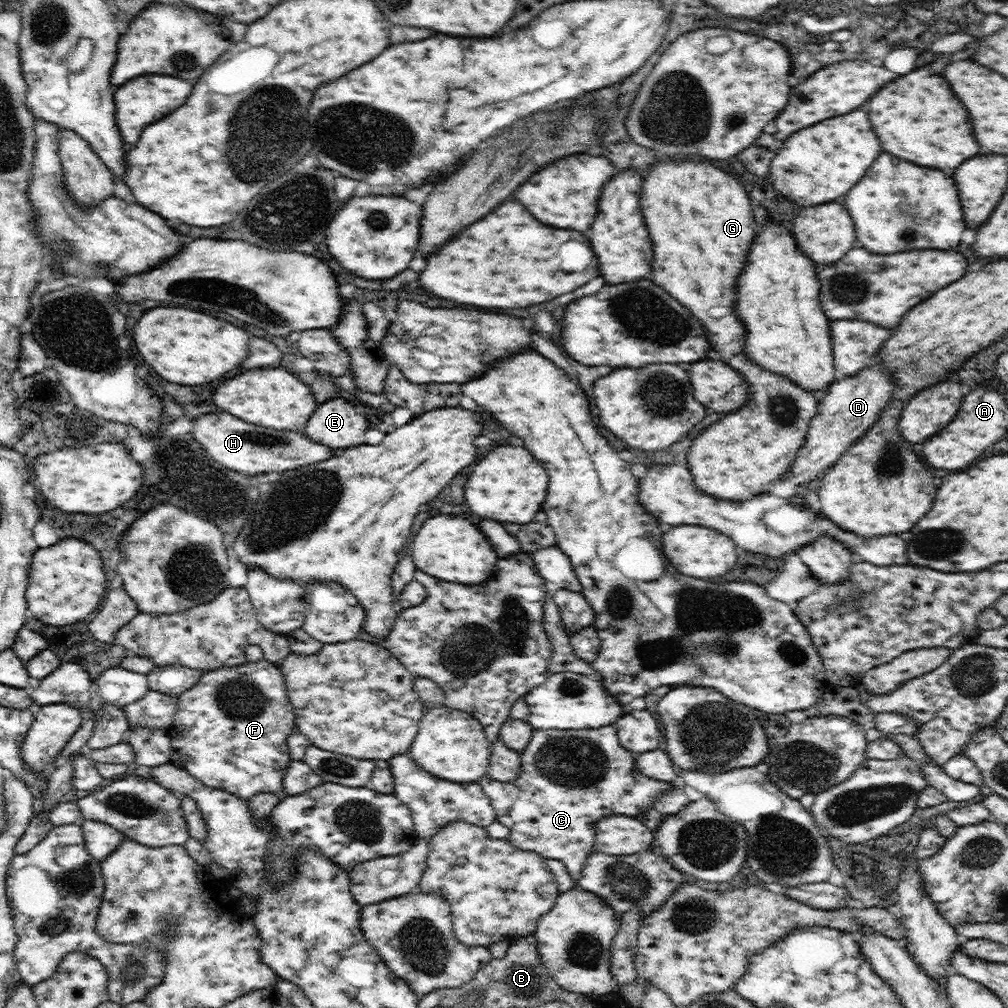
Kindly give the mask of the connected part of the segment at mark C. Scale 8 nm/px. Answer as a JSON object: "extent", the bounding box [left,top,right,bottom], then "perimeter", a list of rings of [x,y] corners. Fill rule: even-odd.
{"extent":[478,725,676,886],"perimeter":[[[612,725],[582,730],[533,729],[533,735],[530,739],[530,742],[521,752],[521,765],[519,770],[520,776],[518,776],[514,782],[501,782],[495,779],[490,780],[490,778],[485,776],[478,781],[478,784],[480,784],[483,792],[488,795],[494,810],[497,812],[498,822],[510,829],[510,834],[507,838],[510,841],[510,844],[513,844],[516,848],[521,848],[522,850],[537,852],[545,859],[555,858],[556,860],[560,860],[560,862],[565,864],[566,870],[569,870],[570,874],[574,877],[575,886],[578,886],[578,879],[580,878],[581,870],[585,867],[585,862],[588,860],[589,854],[593,853],[595,850],[597,822],[600,819],[604,819],[605,816],[612,815],[626,815],[636,817],[641,812],[646,812],[646,810],[649,808],[653,808],[654,801],[662,793],[669,793],[672,788],[676,788],[673,782],[668,783],[643,776],[641,770],[636,768],[634,755],[635,754],[631,750],[624,748],[619,743],[617,730]]]}

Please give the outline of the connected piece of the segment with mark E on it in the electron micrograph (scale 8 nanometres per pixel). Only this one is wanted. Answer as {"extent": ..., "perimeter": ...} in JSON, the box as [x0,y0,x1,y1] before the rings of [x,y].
{"extent":[302,397,368,451],"perimeter":[[[342,397],[319,404],[302,432],[316,443],[344,451],[366,443],[364,432],[368,428],[366,416],[356,412],[354,404]]]}

